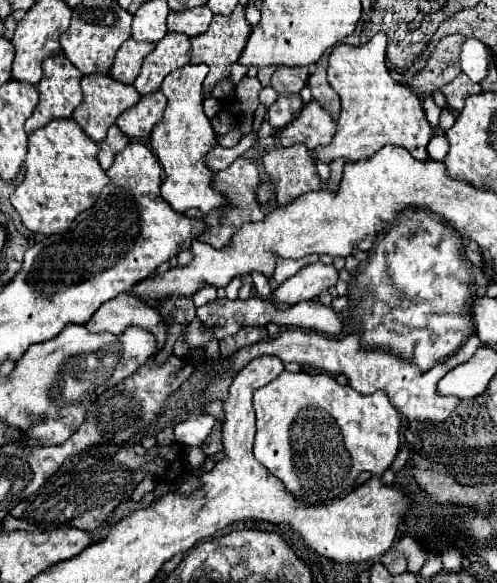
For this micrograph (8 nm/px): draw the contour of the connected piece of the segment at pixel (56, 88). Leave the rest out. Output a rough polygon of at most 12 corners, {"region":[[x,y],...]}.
{"region":[[65,54],[43,60],[39,104],[27,134],[69,118],[83,98],[83,74]]}

